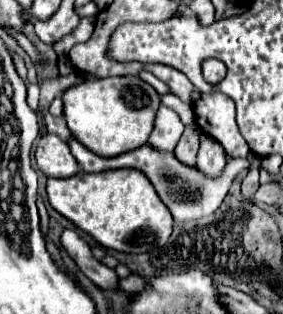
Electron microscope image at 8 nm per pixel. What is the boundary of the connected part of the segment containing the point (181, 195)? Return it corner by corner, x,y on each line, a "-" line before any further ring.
70,137
68,145
70,145
70,151
72,151
74,159
88,173
106,171
106,169
120,169
120,167
132,167
132,169
142,171
150,179
150,183
154,185
158,197
170,209
170,213
172,213
176,223
194,221
194,219
202,219
206,215
212,215
222,205
222,201
224,201
234,177
242,169
248,169
248,159
228,159
224,171
218,177
210,179
198,167
186,167
186,165
178,163
178,159
174,159
174,153
158,151
154,147
148,147
148,143
138,147
138,149
134,149
134,151
128,151
126,155
118,155
118,157
98,157
94,153
90,153
84,145
80,145
74,137

